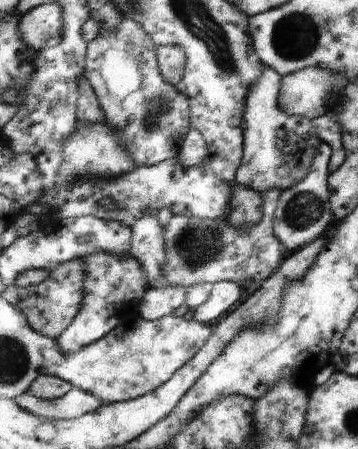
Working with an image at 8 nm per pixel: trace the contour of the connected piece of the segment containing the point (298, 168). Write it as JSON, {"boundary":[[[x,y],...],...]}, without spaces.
{"boundary":[[[264,67],[258,81],[250,85],[250,93],[246,97],[245,120],[242,122],[245,131],[245,155],[241,160],[241,167],[237,169],[235,184],[240,187],[252,187],[258,193],[266,193],[274,189],[282,193],[292,185],[296,185],[298,181],[302,181],[310,173],[313,161],[318,155],[318,147],[323,142],[316,135],[310,119],[290,115],[281,109],[281,76],[272,68]]]}

